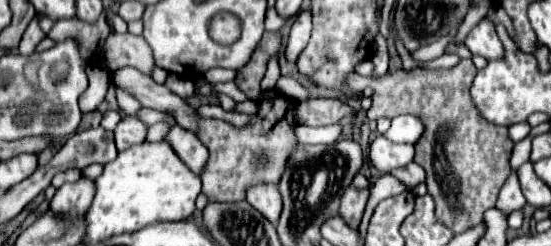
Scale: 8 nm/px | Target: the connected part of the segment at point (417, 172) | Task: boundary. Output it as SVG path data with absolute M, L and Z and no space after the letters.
M409 163L405 169L393 171L393 175L395 175L409 191L413 191L419 183L425 181L425 171L423 171L421 165L417 165L417 163Z

